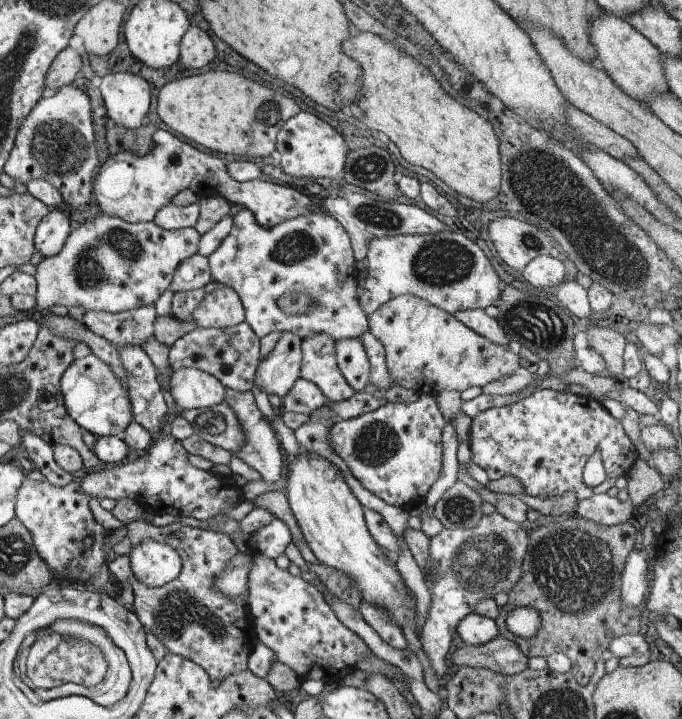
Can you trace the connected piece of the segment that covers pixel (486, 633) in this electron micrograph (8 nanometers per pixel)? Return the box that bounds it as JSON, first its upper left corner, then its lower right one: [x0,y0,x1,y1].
[457,612,499,646]

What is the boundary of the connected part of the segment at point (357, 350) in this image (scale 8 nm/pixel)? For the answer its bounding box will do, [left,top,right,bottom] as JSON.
[335,338,370,391]

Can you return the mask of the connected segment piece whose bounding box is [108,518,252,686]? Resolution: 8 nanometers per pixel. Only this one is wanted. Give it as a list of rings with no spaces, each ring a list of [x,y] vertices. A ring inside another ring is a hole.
[[[144,518],[126,524],[127,536],[132,549],[140,546],[145,540],[165,542],[171,546],[182,560],[182,569],[177,578],[160,587],[145,586],[136,578],[131,568],[129,555],[118,555],[109,562],[109,569],[117,580],[128,581],[133,589],[134,602],[132,610],[139,615],[140,622],[147,632],[152,632],[166,647],[168,653],[199,663],[208,672],[216,686],[226,677],[246,670],[248,656],[252,652],[250,638],[242,628],[236,626],[236,620],[248,620],[244,608],[234,606],[242,604],[228,600],[220,591],[217,576],[231,565],[239,551],[231,535],[213,530],[195,529],[182,523],[172,523],[160,527],[152,525]]]

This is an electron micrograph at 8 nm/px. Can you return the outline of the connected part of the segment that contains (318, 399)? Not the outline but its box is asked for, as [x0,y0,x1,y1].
[282,379,328,415]

